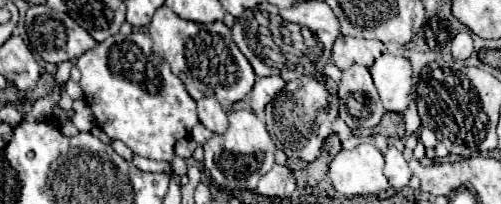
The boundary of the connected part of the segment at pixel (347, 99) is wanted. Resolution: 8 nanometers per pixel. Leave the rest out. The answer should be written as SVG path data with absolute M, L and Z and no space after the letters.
M351 66L339 82L339 116L351 128L373 128L379 124L385 108L365 66Z

